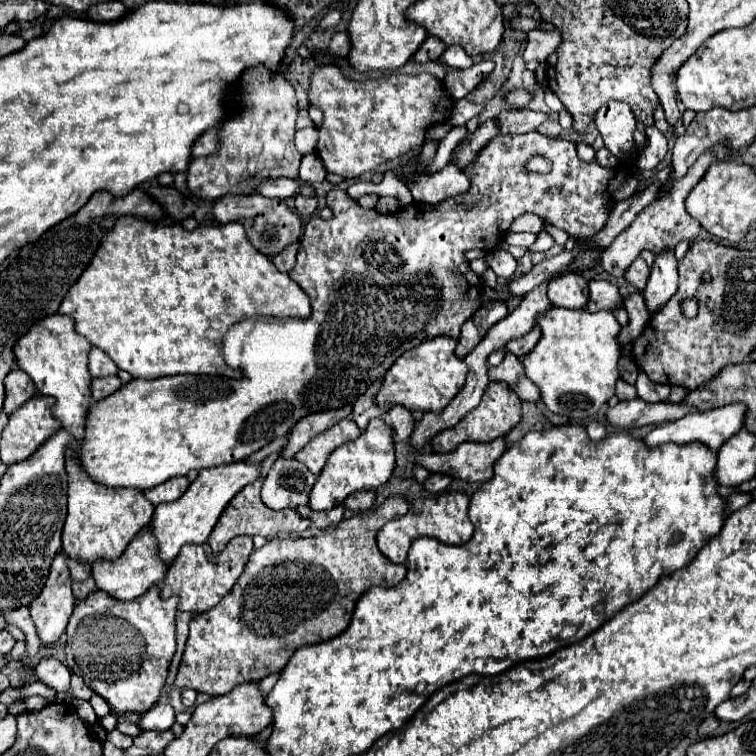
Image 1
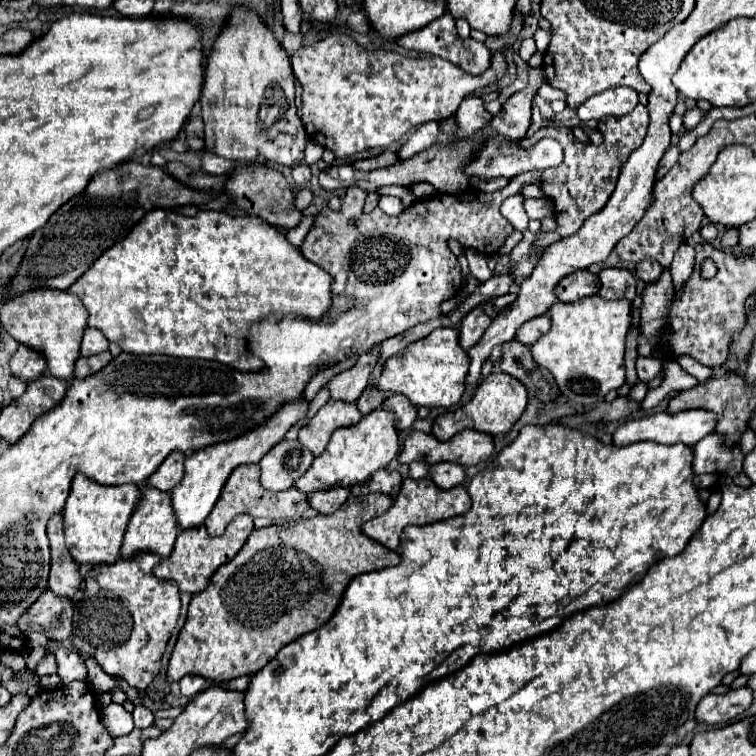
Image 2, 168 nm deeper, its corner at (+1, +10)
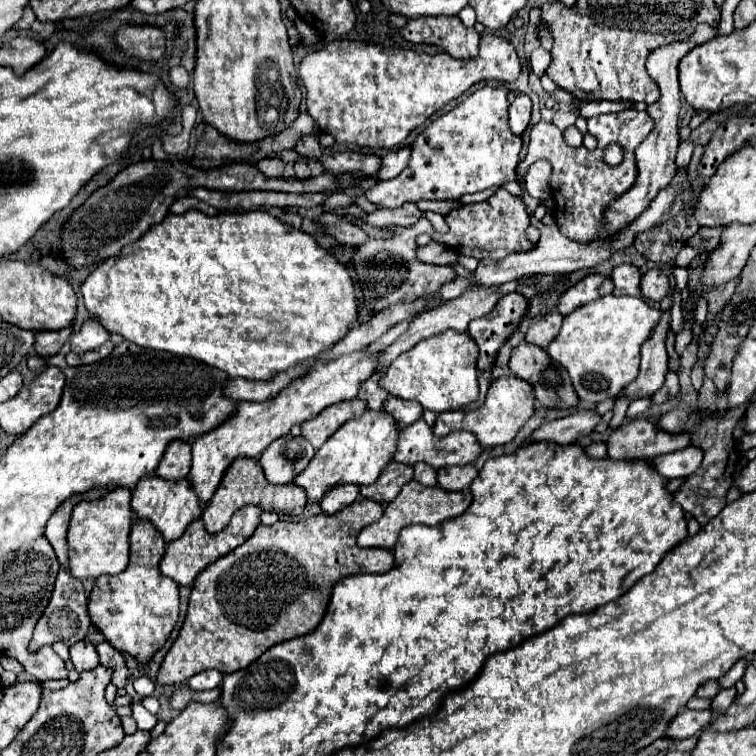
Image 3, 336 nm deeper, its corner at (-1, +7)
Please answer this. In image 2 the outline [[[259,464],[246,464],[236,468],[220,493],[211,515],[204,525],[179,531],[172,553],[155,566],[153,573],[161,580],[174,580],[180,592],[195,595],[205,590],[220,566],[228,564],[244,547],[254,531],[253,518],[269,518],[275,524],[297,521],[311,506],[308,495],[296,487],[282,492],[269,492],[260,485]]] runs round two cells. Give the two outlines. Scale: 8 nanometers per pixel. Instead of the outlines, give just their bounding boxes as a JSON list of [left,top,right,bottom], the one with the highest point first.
[[204,464,311,536],[153,514,255,595]]

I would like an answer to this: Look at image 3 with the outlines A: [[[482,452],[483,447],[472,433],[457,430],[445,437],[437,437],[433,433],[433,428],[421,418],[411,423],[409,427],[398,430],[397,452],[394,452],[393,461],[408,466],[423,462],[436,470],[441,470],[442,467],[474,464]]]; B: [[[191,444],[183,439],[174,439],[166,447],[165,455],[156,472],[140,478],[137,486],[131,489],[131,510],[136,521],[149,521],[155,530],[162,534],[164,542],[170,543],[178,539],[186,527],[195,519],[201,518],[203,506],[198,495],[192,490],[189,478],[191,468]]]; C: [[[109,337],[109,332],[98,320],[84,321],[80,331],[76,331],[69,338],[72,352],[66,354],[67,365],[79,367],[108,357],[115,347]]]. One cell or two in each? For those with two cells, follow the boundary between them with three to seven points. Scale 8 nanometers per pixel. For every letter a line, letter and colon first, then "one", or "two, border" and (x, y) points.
A: one
B: two, border (155, 474), (171, 480), (173, 478), (188, 477)
C: two, border (109, 340), (84, 352), (72, 352)

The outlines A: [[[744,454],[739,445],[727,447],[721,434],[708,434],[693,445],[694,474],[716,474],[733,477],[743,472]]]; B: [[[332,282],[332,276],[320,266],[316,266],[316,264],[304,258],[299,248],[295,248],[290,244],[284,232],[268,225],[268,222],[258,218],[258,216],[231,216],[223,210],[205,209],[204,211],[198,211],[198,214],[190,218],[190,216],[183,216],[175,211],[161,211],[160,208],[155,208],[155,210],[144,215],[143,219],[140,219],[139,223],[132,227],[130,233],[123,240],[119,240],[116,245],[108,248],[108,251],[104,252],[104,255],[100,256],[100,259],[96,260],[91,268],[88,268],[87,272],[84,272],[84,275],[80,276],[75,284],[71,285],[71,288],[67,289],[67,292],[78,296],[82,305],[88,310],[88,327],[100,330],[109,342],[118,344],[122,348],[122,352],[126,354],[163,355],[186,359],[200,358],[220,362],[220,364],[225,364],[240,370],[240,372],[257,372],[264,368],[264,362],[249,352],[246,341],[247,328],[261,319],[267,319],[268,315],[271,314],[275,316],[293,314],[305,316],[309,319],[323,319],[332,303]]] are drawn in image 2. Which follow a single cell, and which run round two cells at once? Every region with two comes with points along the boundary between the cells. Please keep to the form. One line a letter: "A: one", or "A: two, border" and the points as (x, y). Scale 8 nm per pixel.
A: one
B: one

